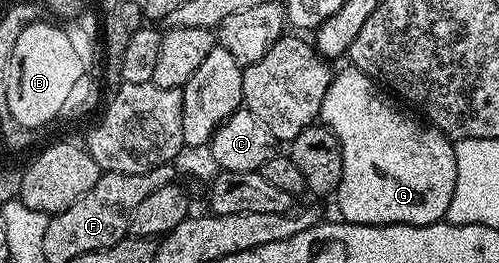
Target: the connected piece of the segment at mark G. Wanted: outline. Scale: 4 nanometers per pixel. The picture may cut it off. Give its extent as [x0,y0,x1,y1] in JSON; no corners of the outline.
[319,65,457,227]

